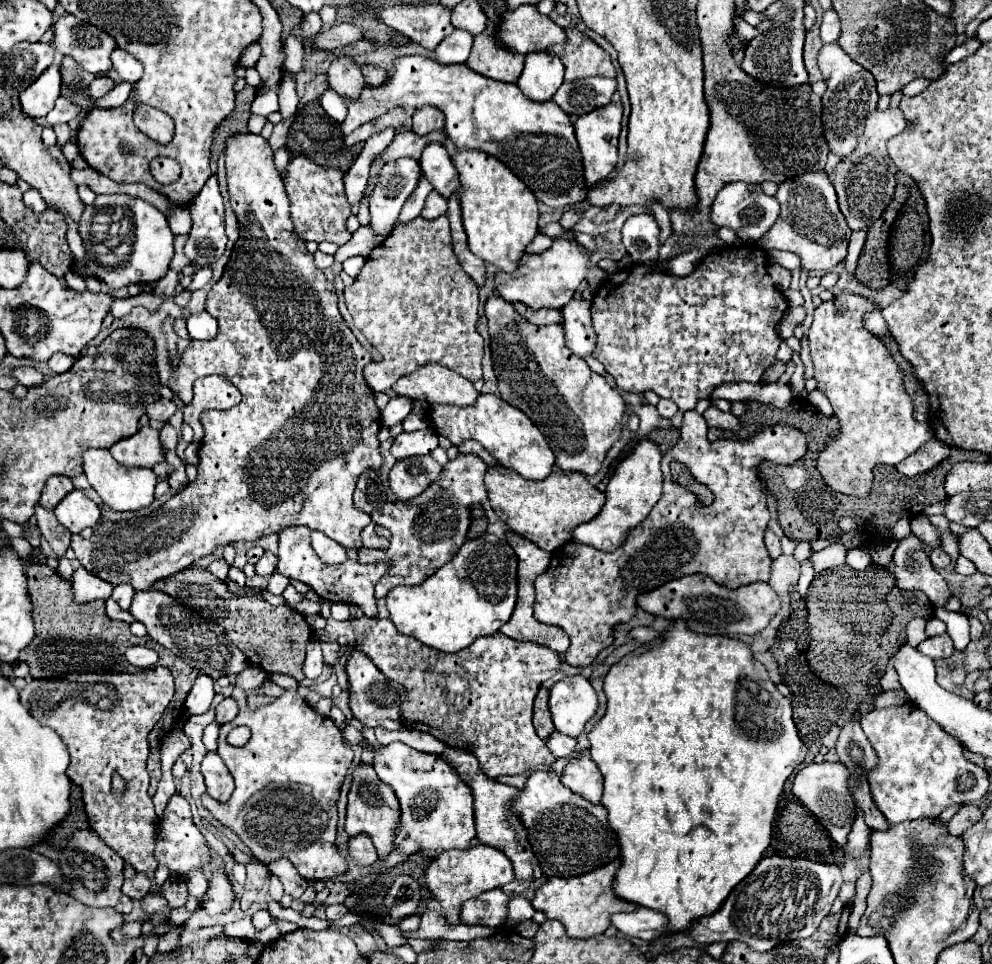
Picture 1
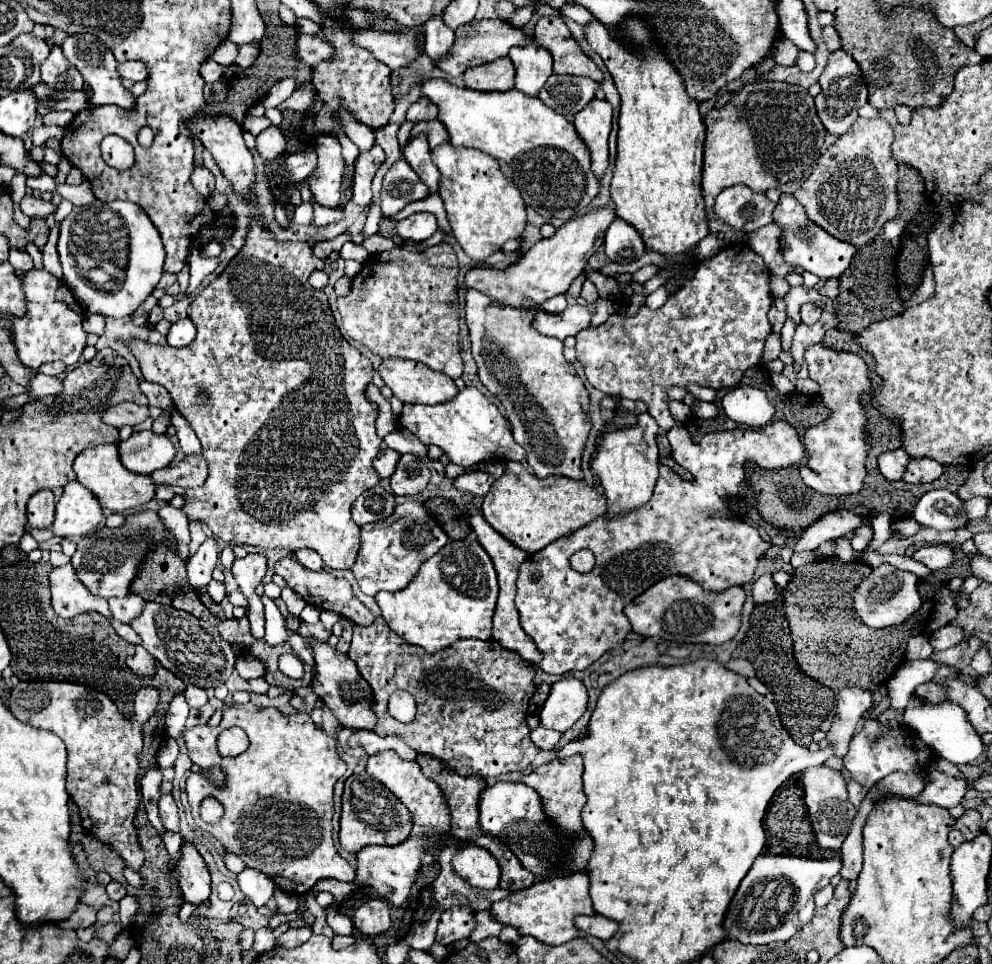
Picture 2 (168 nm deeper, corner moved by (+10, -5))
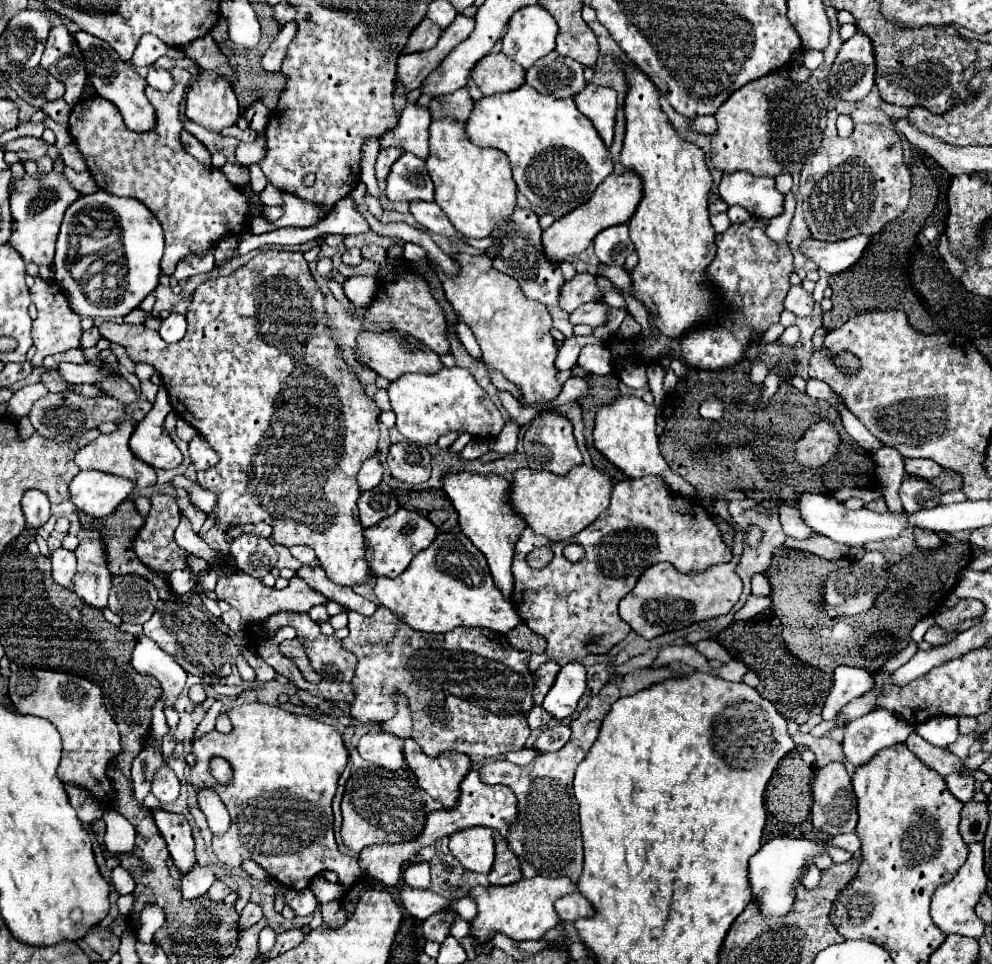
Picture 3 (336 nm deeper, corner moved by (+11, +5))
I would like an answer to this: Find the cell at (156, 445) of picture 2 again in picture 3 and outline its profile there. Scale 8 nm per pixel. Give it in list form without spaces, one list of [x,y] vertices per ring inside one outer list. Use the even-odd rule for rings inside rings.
[[[161,385],[153,409],[143,421],[137,423],[129,441],[133,455],[137,455],[141,461],[155,469],[175,469],[183,461],[181,451],[177,449],[177,445],[171,441],[169,433],[163,427],[165,415],[169,411],[171,411],[169,395]]]

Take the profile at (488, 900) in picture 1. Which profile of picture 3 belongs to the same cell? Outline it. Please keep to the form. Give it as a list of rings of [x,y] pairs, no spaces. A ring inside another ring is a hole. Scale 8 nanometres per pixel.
[[[445,911],[433,913],[429,919],[423,921],[423,937],[425,937],[427,941],[443,943],[443,939],[445,939],[447,933],[449,933],[449,927],[451,927],[453,917],[455,917],[453,913],[445,913]]]

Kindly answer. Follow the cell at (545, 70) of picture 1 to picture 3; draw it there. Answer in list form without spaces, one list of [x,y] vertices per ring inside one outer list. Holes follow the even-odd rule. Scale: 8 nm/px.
[[[535,3],[513,13],[507,35],[503,37],[501,53],[517,61],[523,69],[529,69],[537,59],[555,49],[555,37],[555,19],[545,11],[545,7]]]

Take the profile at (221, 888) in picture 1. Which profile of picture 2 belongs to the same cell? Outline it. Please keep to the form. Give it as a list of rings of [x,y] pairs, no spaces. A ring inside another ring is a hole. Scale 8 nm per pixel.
[[[186,843],[182,847],[182,859],[176,863],[176,871],[180,879],[180,889],[184,893],[184,901],[192,905],[208,903],[212,885],[210,871],[192,843]]]

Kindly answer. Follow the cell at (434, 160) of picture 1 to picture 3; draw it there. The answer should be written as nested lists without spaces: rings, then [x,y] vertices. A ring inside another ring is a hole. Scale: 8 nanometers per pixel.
[[[407,103],[407,107],[399,117],[397,127],[393,131],[387,131],[379,139],[381,149],[401,147],[407,153],[425,159],[429,155],[429,125],[431,125],[429,109],[417,103]]]

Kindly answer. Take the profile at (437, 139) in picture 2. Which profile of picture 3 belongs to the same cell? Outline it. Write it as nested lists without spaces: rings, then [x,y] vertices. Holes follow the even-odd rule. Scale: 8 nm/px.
[[[463,87],[461,91],[455,91],[453,95],[441,95],[441,97],[433,99],[429,109],[431,109],[433,119],[449,115],[449,117],[463,121],[463,119],[469,119],[471,111],[473,111],[473,99],[469,95],[469,89]]]

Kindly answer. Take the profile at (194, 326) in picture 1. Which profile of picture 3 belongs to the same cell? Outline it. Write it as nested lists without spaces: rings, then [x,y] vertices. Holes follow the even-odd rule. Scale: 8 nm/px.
[[[171,313],[167,319],[161,321],[161,327],[159,327],[159,335],[167,343],[179,343],[185,331],[187,331],[187,319],[185,315],[179,315],[179,313]]]

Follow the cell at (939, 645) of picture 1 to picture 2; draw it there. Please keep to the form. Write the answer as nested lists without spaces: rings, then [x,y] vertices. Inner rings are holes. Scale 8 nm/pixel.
[[[946,625],[946,627],[942,627],[942,629],[938,629],[938,631],[934,631],[930,635],[930,645],[934,647],[934,651],[942,651],[942,649],[948,649],[948,647],[960,643],[962,637],[964,635],[962,635],[962,631],[958,627]]]

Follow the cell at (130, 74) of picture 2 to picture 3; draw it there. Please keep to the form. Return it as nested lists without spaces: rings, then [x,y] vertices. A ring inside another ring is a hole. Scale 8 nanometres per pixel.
[[[143,35],[135,53],[133,53],[133,59],[131,59],[131,65],[133,67],[151,67],[159,57],[173,57],[173,59],[183,59],[185,53],[181,49],[175,49],[175,47],[169,47],[167,43],[163,43],[157,35]]]

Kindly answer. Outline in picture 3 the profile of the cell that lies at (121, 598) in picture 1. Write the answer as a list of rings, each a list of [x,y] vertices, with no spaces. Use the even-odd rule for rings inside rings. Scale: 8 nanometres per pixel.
[[[139,575],[113,577],[109,591],[109,609],[121,615],[125,623],[143,625],[145,621],[149,621],[157,601],[159,601],[157,589],[147,579]]]

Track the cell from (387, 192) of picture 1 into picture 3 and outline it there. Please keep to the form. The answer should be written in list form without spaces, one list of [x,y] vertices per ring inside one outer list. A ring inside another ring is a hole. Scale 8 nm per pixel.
[[[403,153],[391,167],[385,195],[391,201],[433,201],[433,183],[425,169],[425,161],[411,153]]]

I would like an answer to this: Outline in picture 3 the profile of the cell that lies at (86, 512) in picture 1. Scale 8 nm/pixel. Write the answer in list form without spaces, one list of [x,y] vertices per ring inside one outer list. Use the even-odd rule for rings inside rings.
[[[81,471],[69,485],[71,503],[91,517],[111,515],[133,493],[135,483],[103,471]]]

